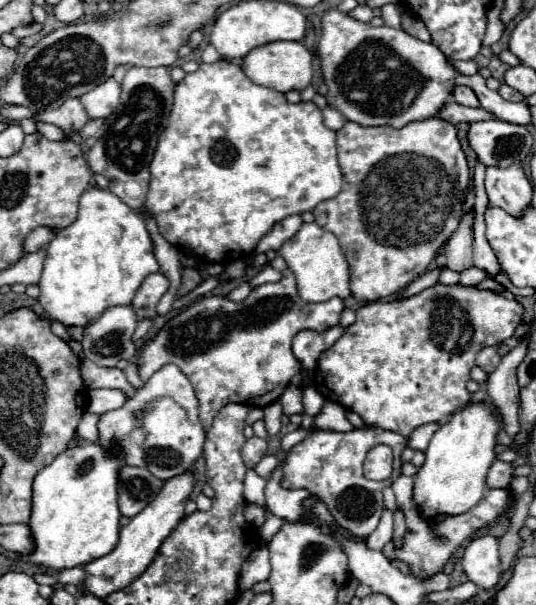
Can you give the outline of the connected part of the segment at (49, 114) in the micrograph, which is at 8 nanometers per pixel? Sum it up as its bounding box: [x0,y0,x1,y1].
[34,97,90,137]

